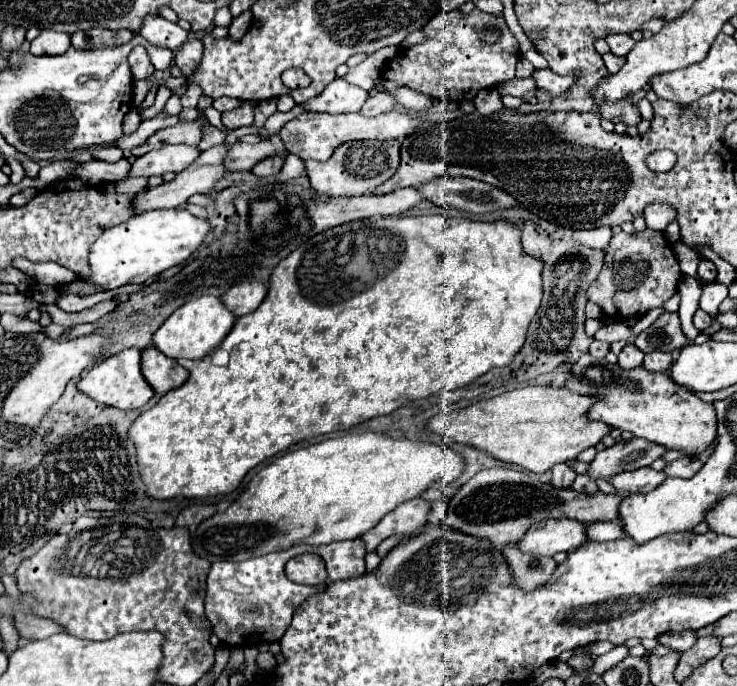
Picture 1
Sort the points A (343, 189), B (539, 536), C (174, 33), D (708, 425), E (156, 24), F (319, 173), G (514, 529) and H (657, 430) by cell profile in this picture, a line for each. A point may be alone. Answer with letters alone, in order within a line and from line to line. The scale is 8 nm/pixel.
A F
B
C E
D H
G

